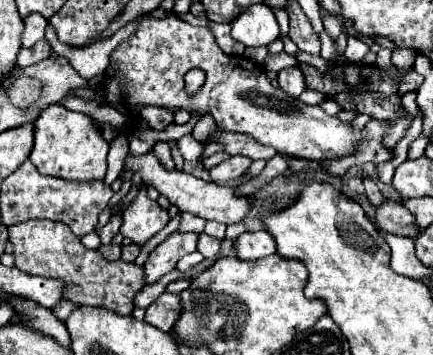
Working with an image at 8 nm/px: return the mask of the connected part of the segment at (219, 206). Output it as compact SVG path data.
M146 153L146 155L140 155L140 157L128 155L124 169L130 171L130 173L140 175L142 181L146 181L158 193L166 195L170 199L170 203L178 205L180 211L188 211L188 213L198 215L202 219L212 219L212 221L218 221L218 223L224 223L224 225L240 223L248 215L248 211L252 209L252 203L254 203L246 195L236 195L234 189L228 187L228 185L220 185L220 183L214 183L214 181L202 181L202 179L198 179L194 175L180 173L176 169L174 171L166 171L160 165L160 161L154 157L154 153Z

